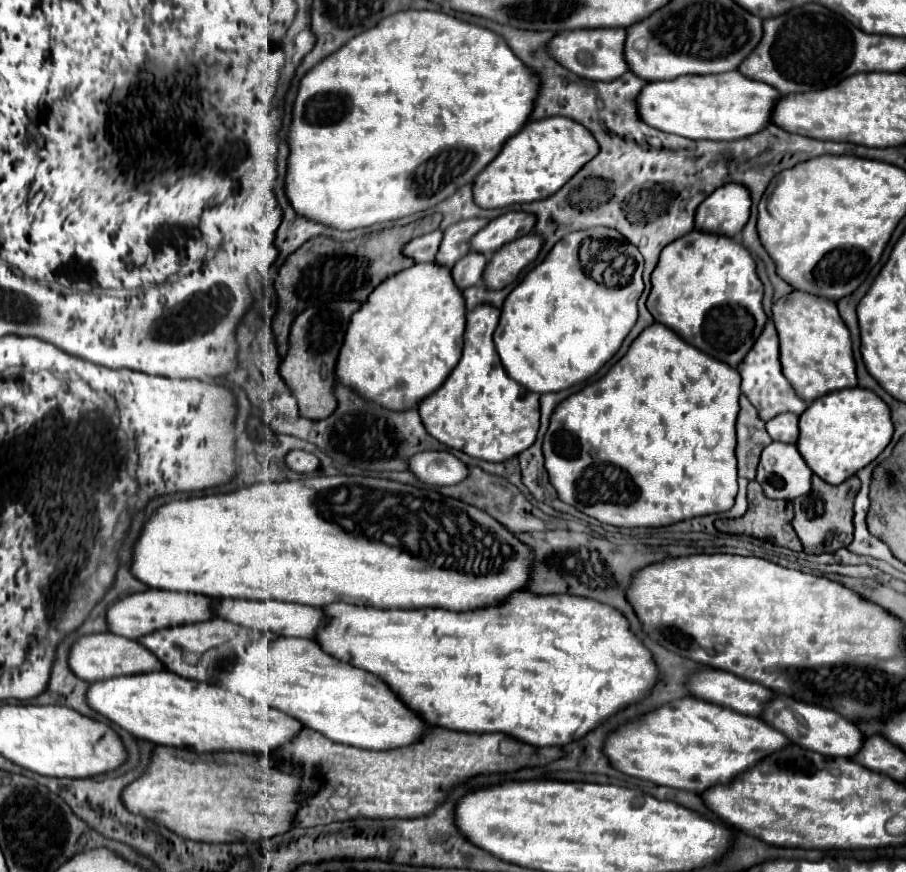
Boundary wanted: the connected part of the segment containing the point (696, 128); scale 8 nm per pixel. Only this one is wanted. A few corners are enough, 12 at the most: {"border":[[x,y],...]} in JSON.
{"border":[[725,72],[649,82],[639,114],[691,140],[765,130],[781,94]]}

